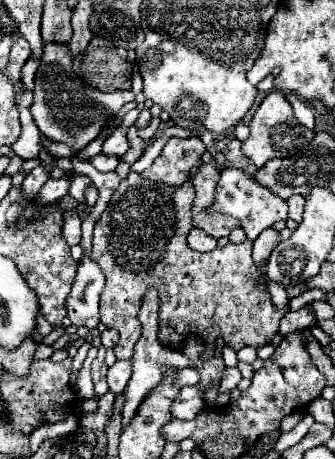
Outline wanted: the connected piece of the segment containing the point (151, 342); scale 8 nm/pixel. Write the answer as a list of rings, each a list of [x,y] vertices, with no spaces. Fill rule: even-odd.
[[[152,287],[146,297],[144,297],[144,303],[142,303],[142,309],[138,313],[138,319],[142,323],[142,337],[140,341],[134,345],[134,355],[132,355],[132,377],[128,381],[128,387],[124,391],[124,405],[122,405],[122,429],[130,423],[130,419],[136,415],[140,403],[146,399],[146,395],[162,381],[162,377],[166,375],[166,371],[174,369],[184,369],[188,367],[190,363],[189,359],[179,351],[168,351],[166,347],[162,347],[158,343],[158,293],[156,289]]]

